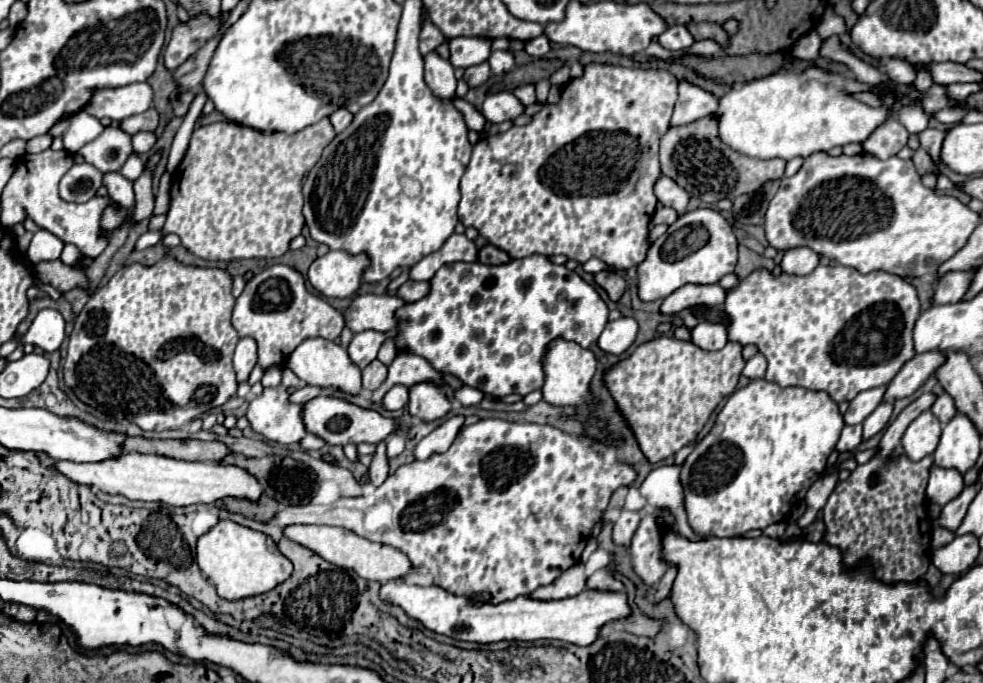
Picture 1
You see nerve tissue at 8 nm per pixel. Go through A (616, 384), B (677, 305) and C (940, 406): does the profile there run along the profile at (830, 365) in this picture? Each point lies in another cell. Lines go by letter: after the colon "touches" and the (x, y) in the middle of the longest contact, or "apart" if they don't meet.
A: touches (736, 343)
B: touches (724, 299)
C: apart

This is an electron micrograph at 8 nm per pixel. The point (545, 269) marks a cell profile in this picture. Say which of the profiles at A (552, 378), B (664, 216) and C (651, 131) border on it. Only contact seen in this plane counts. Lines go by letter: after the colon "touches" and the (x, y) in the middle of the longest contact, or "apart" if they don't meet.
A: touches (546, 349)
B: apart
C: touches (530, 255)

